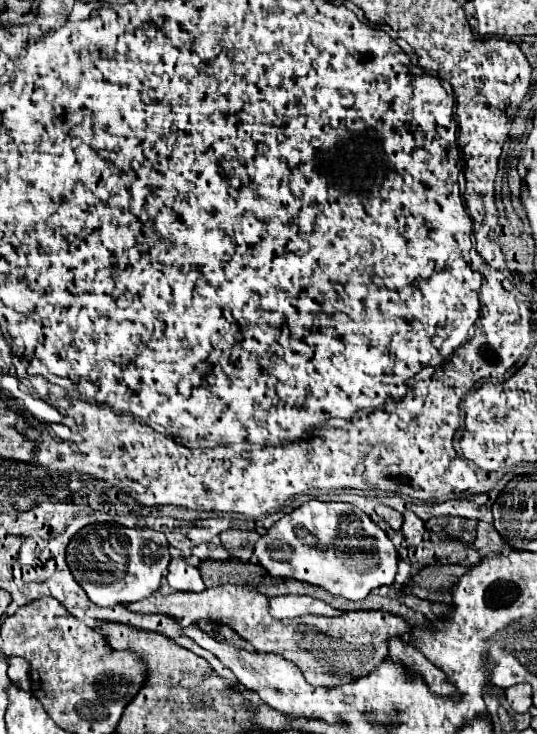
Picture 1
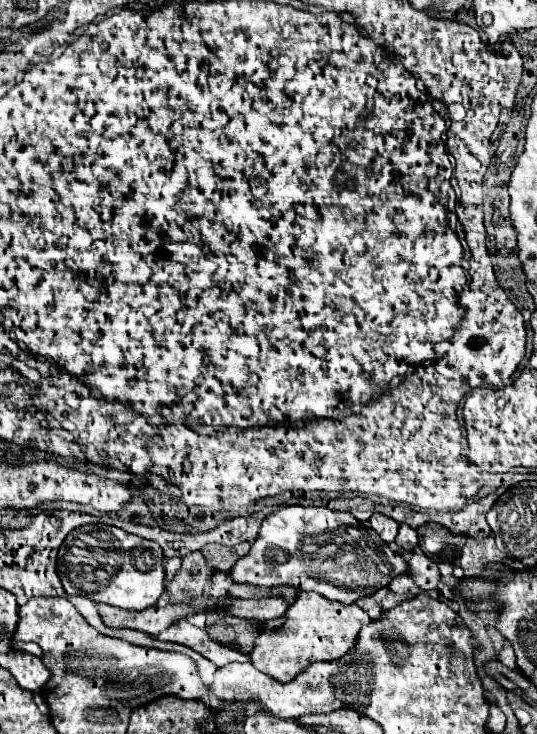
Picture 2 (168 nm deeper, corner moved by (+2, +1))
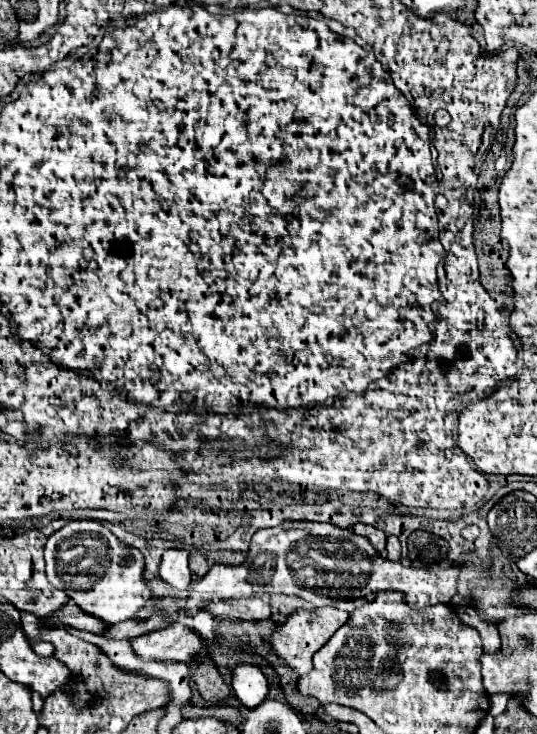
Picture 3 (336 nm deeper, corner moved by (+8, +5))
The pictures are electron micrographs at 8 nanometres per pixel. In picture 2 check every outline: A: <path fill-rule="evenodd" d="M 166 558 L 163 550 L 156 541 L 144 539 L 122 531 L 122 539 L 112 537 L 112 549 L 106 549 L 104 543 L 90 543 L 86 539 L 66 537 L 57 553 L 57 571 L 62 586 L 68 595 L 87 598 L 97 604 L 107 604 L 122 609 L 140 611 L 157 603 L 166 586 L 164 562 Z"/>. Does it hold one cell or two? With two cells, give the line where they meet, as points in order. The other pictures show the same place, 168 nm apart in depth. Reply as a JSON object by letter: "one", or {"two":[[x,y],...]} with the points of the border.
{"A":"one"}

